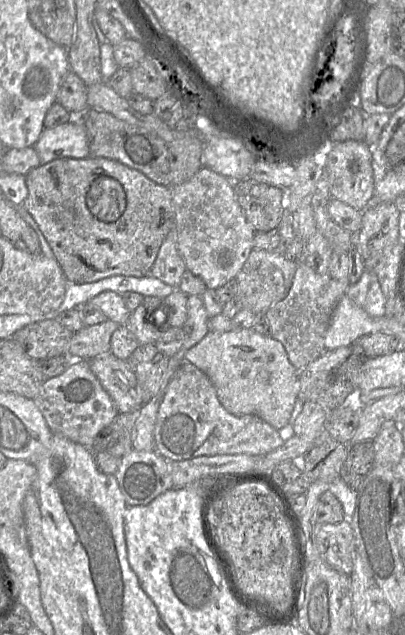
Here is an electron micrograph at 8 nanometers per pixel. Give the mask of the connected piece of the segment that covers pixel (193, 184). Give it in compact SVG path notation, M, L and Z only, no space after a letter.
M203 166L189 180L171 189L176 243L186 269L200 277L208 290L236 279L254 249L256 231L236 199L234 182Z

